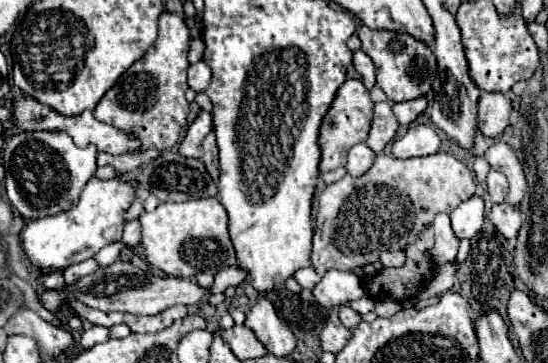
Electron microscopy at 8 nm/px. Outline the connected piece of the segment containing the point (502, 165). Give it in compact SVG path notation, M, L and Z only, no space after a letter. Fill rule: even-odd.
M502 141L494 143L486 155L484 155L490 163L492 169L496 171L502 171L510 183L510 193L508 193L508 201L520 209L520 203L524 199L524 195L528 193L528 181L526 181L526 175L524 175L524 169L516 157L516 153Z

